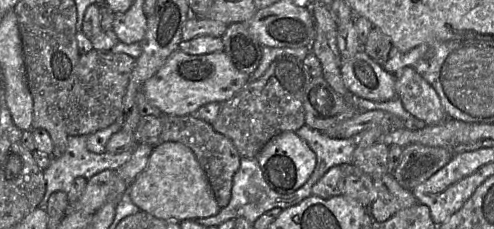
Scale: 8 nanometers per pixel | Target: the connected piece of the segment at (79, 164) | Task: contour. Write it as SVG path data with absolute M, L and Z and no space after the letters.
M69 135L64 154L57 159L51 157L50 165L43 170L46 191L38 207L45 209L54 192L67 193L76 178L84 177L88 180L104 170L117 170L131 158L132 151L120 154L92 153L86 146L87 137Z

